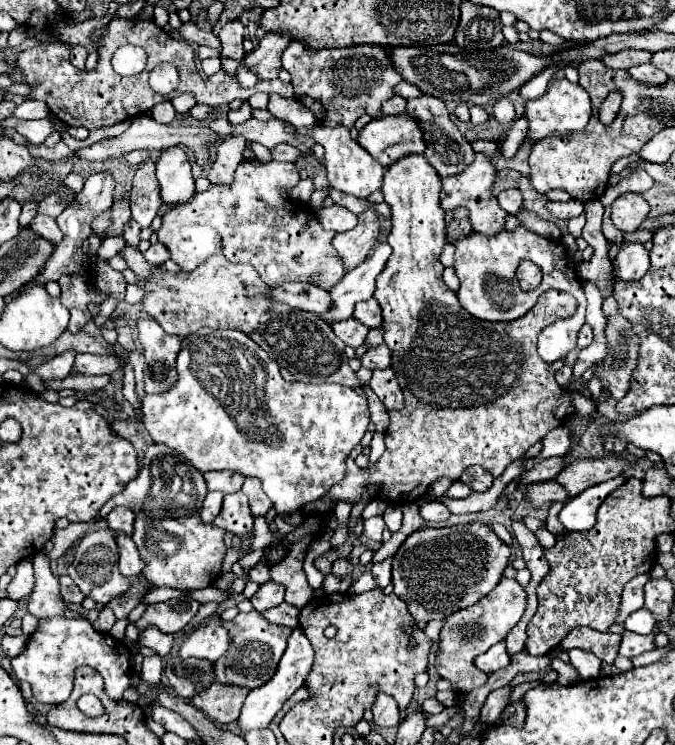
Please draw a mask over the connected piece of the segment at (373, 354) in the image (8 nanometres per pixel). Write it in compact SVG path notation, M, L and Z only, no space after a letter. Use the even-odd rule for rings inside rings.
M385 344L381 346L375 346L375 348L369 348L363 358L361 358L361 364L369 370L377 370L377 368L389 368L391 366L391 352Z

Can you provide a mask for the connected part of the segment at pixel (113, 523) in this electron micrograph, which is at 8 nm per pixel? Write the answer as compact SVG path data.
M125 506L113 508L107 516L109 528L113 528L117 532L125 532L125 534L133 534L133 520L135 520L135 514Z

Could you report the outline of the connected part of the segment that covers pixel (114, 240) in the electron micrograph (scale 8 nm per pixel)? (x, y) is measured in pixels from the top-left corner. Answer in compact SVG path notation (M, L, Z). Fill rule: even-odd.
M111 236L111 238L105 238L105 240L101 242L101 246L99 246L99 258L109 260L109 258L113 258L115 254L119 254L123 246L125 246L123 236Z

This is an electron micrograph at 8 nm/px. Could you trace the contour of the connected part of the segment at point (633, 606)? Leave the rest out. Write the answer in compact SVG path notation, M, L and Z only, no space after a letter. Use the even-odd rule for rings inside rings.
M641 574L641 576L635 576L629 584L625 584L625 590L623 590L623 596L621 596L621 610L619 610L619 620L617 624L623 624L625 618L639 610L643 606L643 586L651 580L649 574Z

